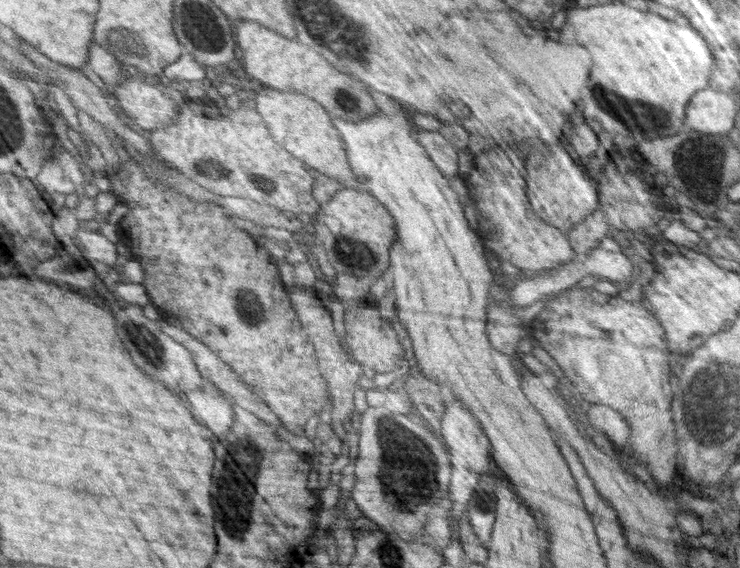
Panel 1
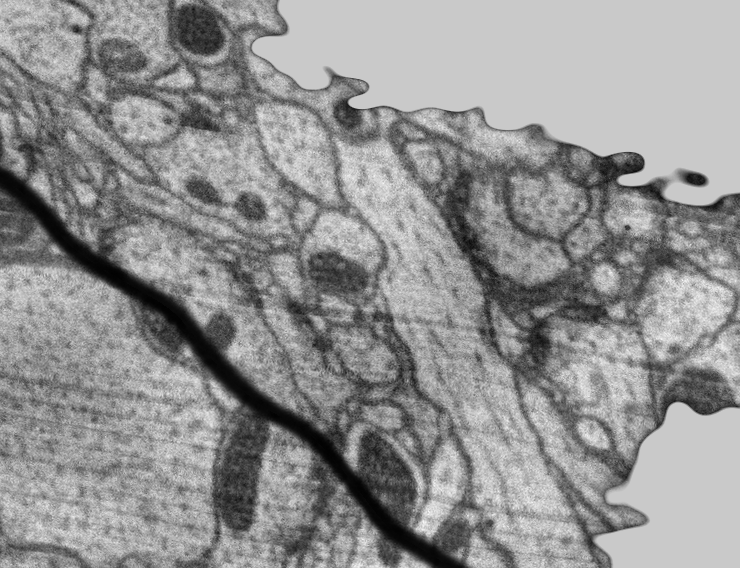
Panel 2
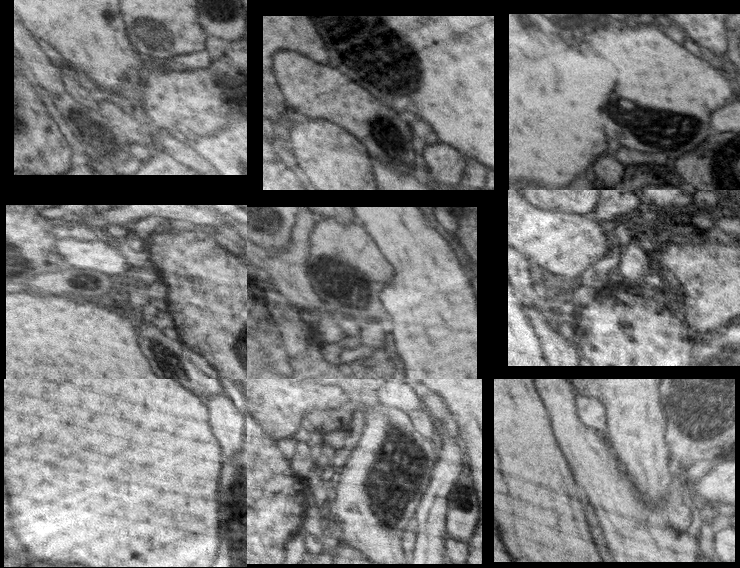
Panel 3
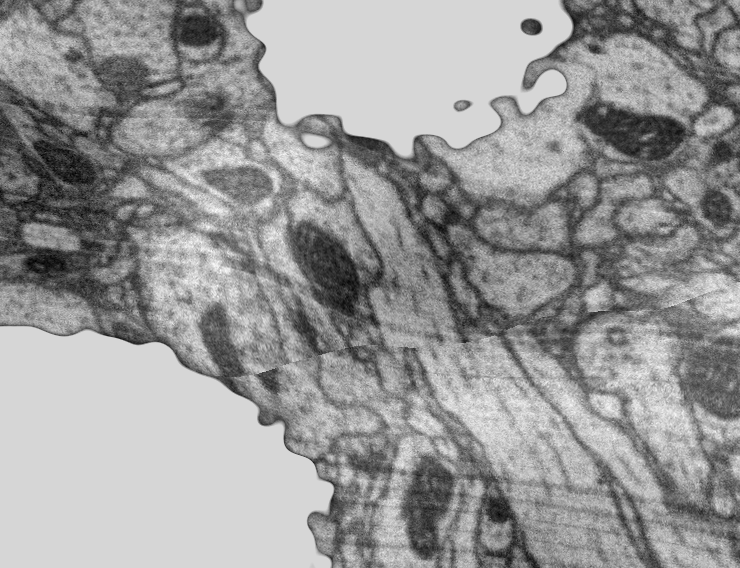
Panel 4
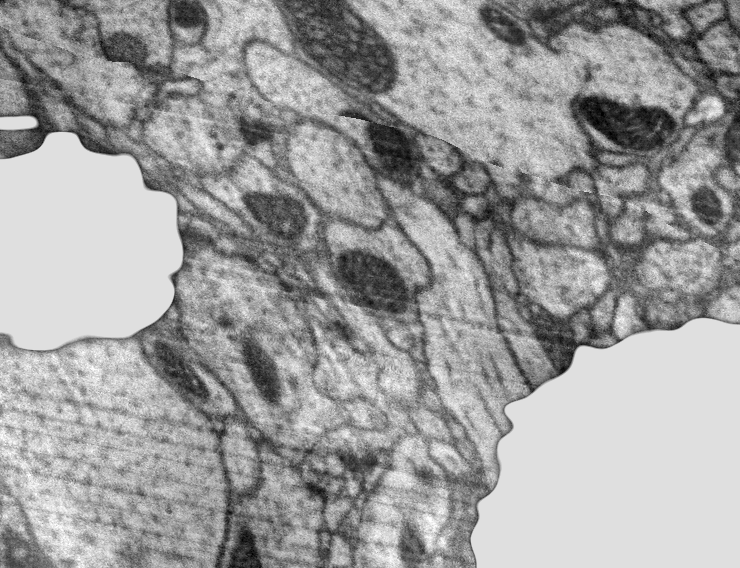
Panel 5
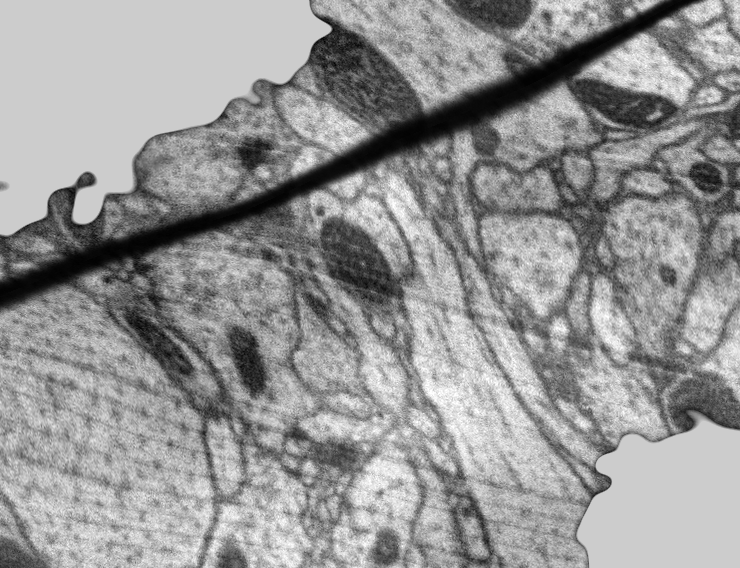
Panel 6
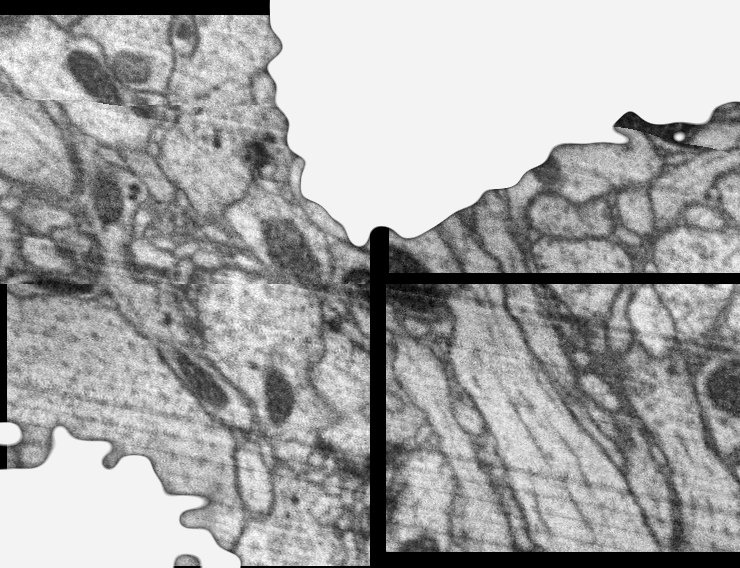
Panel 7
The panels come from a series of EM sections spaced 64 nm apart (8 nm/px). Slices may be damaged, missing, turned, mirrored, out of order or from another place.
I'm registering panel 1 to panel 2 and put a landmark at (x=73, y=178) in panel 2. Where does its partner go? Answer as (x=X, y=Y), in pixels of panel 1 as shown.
(x=90, y=165)

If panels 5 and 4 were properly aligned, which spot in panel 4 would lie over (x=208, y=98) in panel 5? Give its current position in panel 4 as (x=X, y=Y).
(x=185, y=99)

